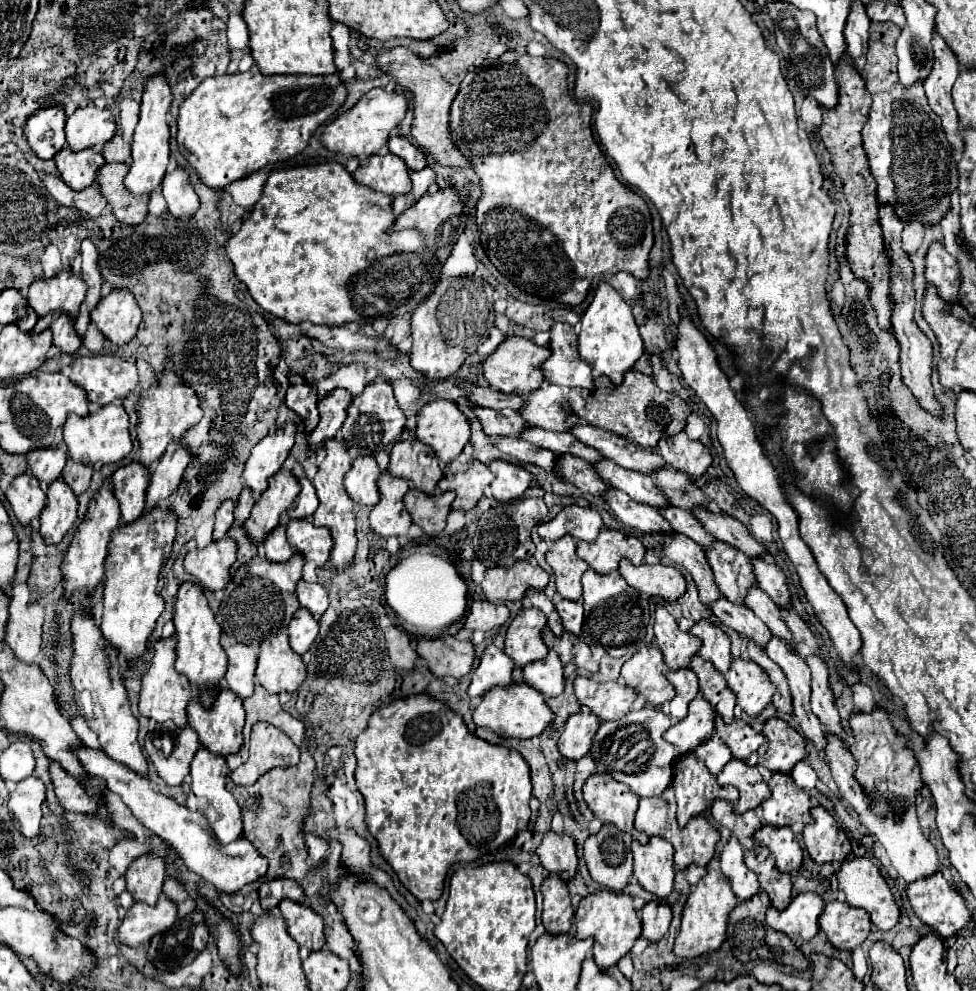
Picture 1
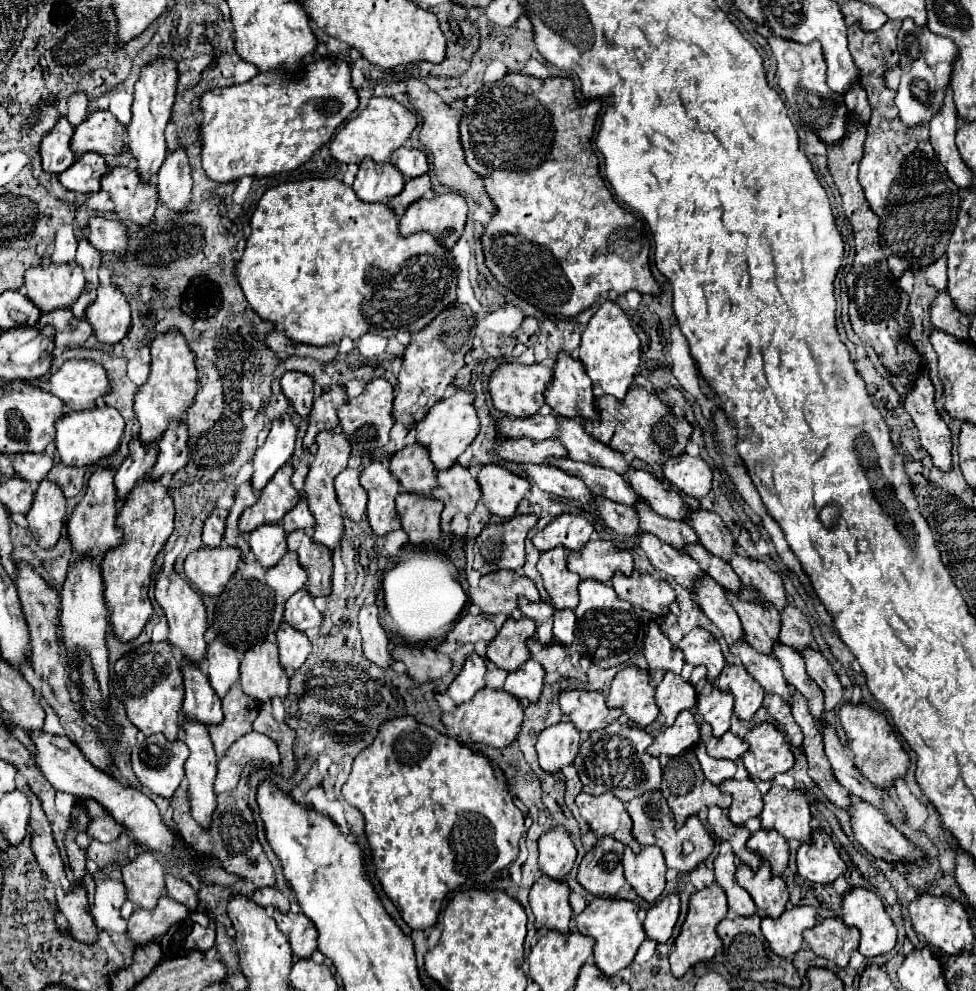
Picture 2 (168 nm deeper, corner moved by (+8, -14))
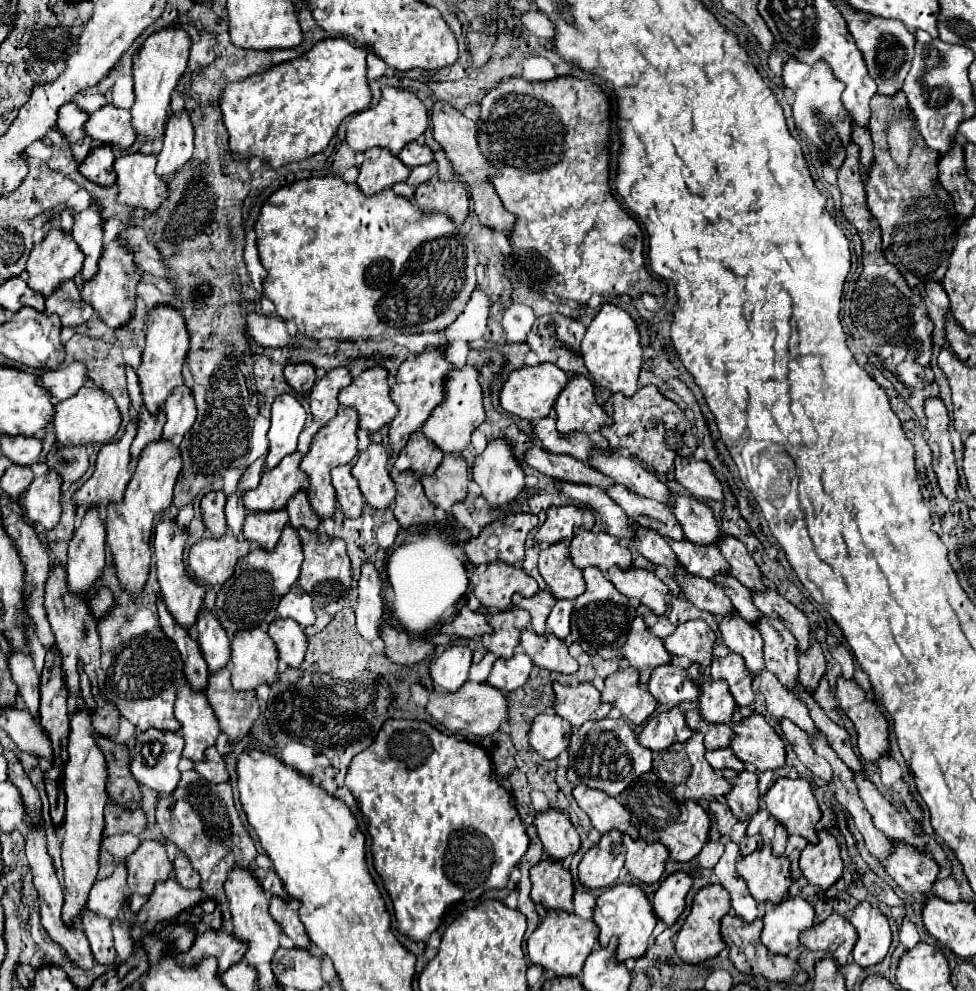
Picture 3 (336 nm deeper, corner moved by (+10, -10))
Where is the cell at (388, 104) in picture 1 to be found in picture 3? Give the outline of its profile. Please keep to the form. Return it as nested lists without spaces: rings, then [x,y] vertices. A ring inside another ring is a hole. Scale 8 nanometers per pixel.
[[[386,86],[382,88],[382,100],[378,102],[376,108],[360,112],[348,122],[346,140],[350,148],[356,152],[364,152],[368,148],[378,146],[378,148],[390,148],[394,154],[398,154],[400,148],[404,148],[404,144],[418,140],[426,132],[426,128],[428,128],[428,110],[420,102],[420,98],[404,88]]]

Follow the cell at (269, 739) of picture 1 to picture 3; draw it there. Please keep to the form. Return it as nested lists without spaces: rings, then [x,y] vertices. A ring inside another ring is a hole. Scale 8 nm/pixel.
[[[212,746],[208,748],[208,752],[204,752],[204,760],[194,764],[194,770],[204,776],[208,782],[220,784],[220,782],[228,782],[228,772],[224,768],[224,760],[222,754],[218,754],[218,750]]]

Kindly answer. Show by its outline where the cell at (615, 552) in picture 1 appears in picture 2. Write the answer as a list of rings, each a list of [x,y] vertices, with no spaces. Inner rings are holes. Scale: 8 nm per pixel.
[[[590,540],[582,550],[568,554],[568,570],[580,574],[580,578],[608,582],[616,570],[630,576],[634,560],[608,540]]]

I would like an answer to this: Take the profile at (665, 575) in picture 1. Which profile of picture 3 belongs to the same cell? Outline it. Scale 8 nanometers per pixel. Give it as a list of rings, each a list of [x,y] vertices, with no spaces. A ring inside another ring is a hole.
[[[614,566],[608,570],[608,578],[618,592],[648,606],[654,614],[662,616],[666,612],[668,588],[660,578],[656,578],[654,572],[636,566],[630,566],[628,570]]]

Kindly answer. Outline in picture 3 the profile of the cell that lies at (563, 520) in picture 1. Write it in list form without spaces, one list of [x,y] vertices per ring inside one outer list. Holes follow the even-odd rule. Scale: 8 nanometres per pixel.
[[[550,506],[546,510],[546,522],[536,532],[536,540],[540,544],[556,544],[570,542],[574,536],[574,528],[584,526],[592,530],[594,514],[580,506]]]

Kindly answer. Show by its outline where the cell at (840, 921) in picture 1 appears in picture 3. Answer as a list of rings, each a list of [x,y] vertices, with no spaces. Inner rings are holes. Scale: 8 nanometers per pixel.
[[[840,914],[828,916],[824,922],[804,930],[800,934],[800,944],[808,950],[824,950],[836,958],[840,966],[846,964],[848,954],[856,944],[854,926]]]

